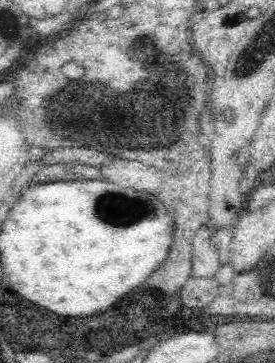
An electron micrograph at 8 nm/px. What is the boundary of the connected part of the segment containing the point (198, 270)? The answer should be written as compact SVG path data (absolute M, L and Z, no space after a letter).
M206 225L193 238L191 276L210 278L221 268L216 246L212 243L210 230Z

